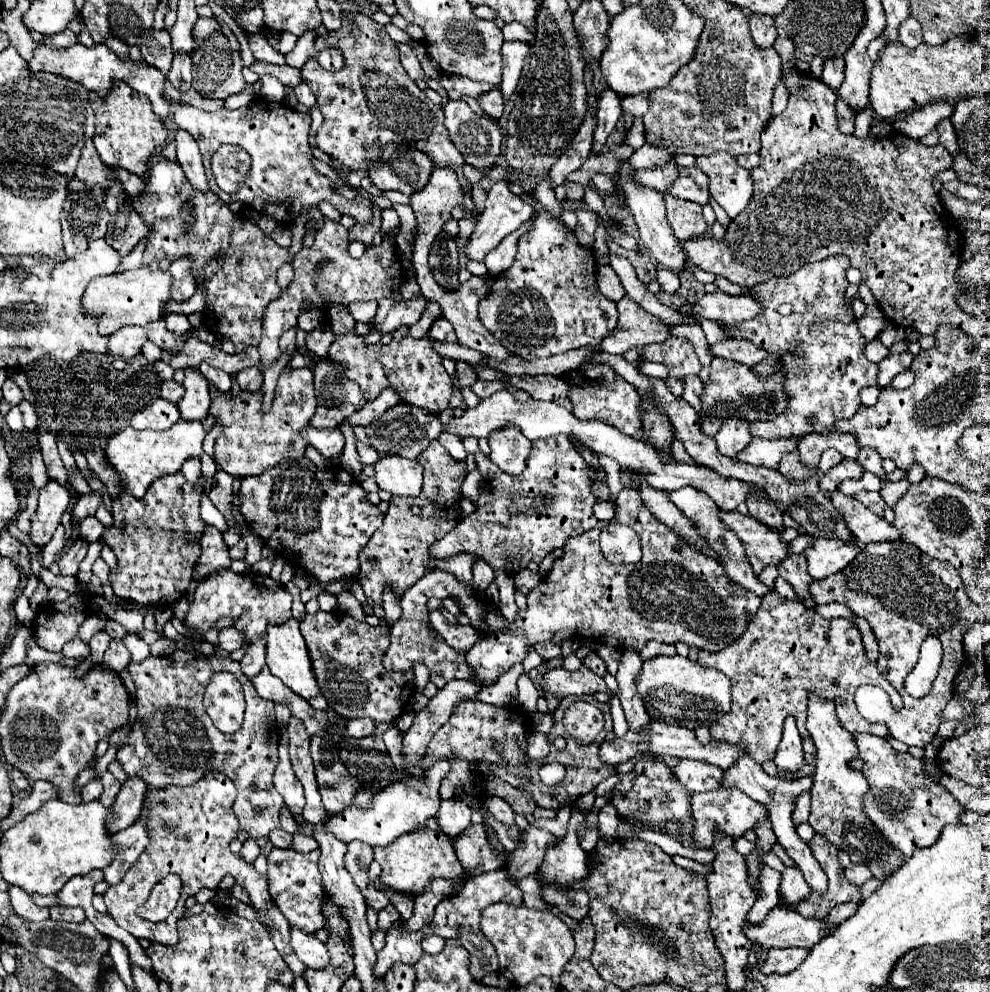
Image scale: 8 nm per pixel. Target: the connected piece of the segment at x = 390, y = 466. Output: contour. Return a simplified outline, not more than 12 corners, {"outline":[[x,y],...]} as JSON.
{"outline":[[382,455],[376,483],[392,495],[416,497],[422,487],[418,461]]}

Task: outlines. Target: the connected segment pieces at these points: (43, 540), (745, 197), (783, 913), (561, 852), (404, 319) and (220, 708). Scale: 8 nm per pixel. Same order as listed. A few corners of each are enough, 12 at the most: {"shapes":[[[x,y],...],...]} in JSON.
{"shapes":[[[58,481],[38,491],[30,529],[34,545],[46,545],[72,497]],[[696,157],[710,195],[730,219],[746,209],[754,181],[736,157]],[[776,905],[760,925],[744,925],[768,949],[816,945],[836,927]],[[572,811],[566,837],[548,848],[538,873],[542,897],[582,919],[588,895],[572,889],[588,875]],[[424,295],[380,299],[374,325],[392,333],[414,325],[426,309]],[[216,675],[204,693],[206,713],[222,733],[244,717],[234,675]]]}

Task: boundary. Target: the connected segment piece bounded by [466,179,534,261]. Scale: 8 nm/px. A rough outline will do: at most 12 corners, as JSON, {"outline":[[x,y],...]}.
{"outline":[[498,179],[466,255],[482,261],[534,209]]}

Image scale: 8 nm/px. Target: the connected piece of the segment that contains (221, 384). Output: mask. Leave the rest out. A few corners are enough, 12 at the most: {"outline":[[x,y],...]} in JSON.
{"outline":[[200,363],[202,375],[220,391],[232,387],[232,375]]}

